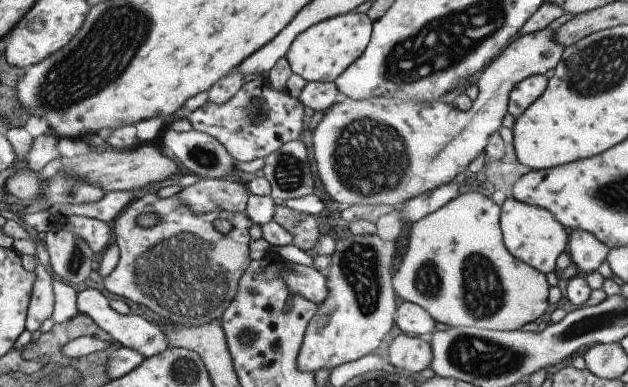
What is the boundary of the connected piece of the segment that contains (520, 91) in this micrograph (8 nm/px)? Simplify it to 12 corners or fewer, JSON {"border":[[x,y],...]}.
{"border":[[531,75],[512,88],[507,112],[519,118],[544,92],[547,79]]}

